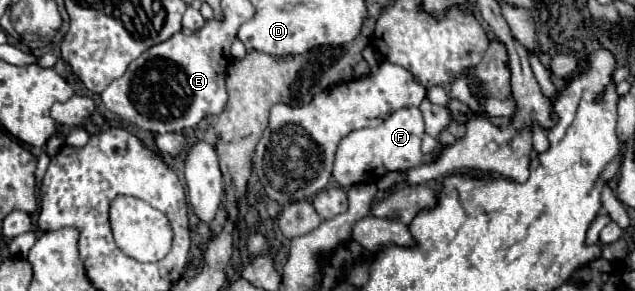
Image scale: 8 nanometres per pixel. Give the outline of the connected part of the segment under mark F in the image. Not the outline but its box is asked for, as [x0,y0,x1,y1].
[333,107,425,187]

